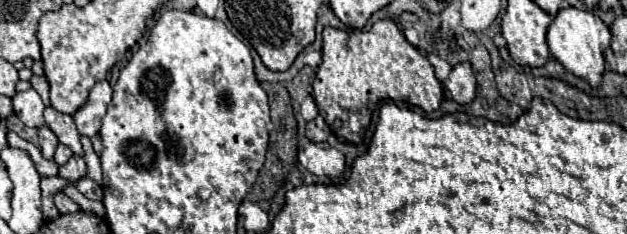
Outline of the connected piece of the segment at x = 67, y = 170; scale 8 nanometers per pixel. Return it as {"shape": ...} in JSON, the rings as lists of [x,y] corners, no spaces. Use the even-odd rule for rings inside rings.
{"shape":[[[74,155],[66,165],[62,165],[60,167],[60,171],[58,171],[64,179],[68,179],[68,181],[72,181],[72,183],[76,183],[78,179],[82,179],[84,175],[86,175],[86,163],[84,163],[84,159],[82,157],[78,157],[78,155]]]}

